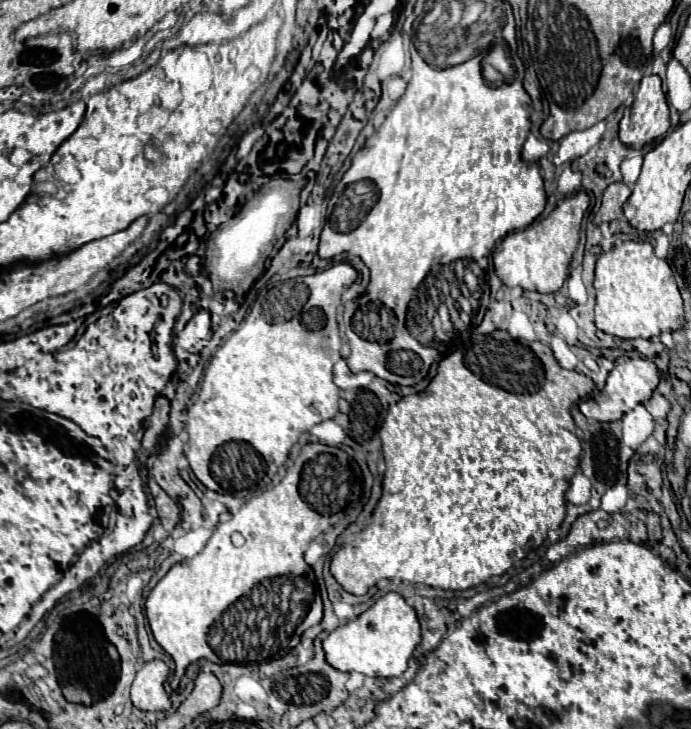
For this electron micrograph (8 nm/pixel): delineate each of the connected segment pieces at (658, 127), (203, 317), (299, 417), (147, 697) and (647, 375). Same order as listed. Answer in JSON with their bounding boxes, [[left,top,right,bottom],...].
[[619,75,669,149],[183,311,211,339],[185,263,357,517],[131,659,171,711],[579,357,659,421]]

